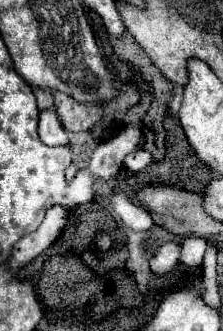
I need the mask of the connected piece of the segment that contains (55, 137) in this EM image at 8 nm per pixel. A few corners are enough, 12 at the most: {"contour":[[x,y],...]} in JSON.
{"contour":[[41,111],[39,137],[64,145],[68,135],[55,111]]}

